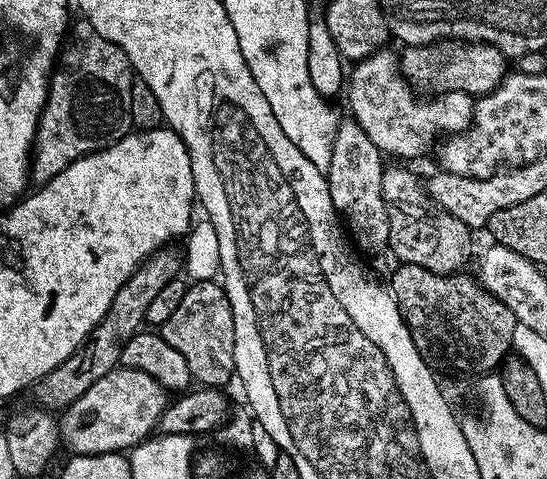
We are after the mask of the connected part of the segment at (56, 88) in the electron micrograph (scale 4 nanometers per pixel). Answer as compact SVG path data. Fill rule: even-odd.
M83 17L75 23L68 28L67 38L49 80L49 96L45 98L41 120L37 122L37 137L31 152L31 179L37 185L63 173L63 169L76 159L99 150L97 143L65 143L65 119L73 123L73 131L77 135L93 135L98 131L101 135L117 137L122 134L123 128L113 122L121 118L124 120L129 113L131 85L135 78L129 58L119 45L107 41L107 37L99 37L99 33L95 33L93 26ZM96 115L102 119L98 127L93 120Z

